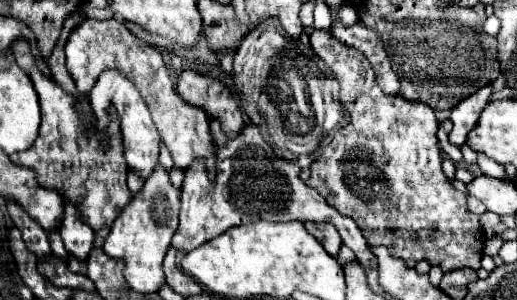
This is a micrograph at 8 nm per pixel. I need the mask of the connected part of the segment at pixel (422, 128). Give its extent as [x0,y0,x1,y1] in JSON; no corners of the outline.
[307,31,485,273]

